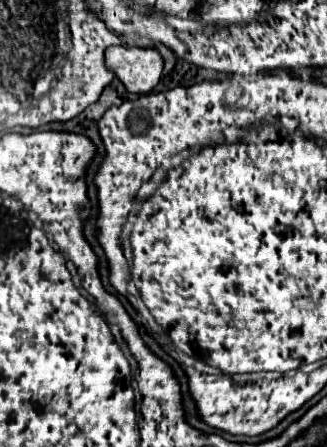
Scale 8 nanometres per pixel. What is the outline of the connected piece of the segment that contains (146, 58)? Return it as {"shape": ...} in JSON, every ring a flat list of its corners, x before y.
{"shape":[[109,46,105,50,105,66,111,70,131,94,151,92,163,70,163,60,153,48]]}

